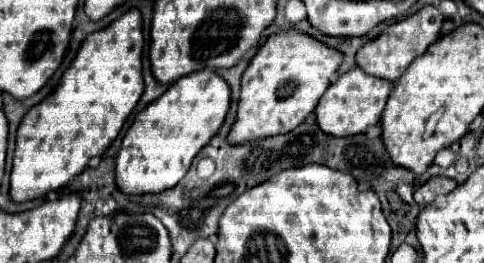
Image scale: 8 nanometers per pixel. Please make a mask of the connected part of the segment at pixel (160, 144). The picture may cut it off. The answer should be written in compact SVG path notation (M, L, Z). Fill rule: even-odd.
M190 73L142 109L126 131L116 157L116 185L126 195L172 189L190 169L198 151L214 137L230 107L230 87L216 73Z

